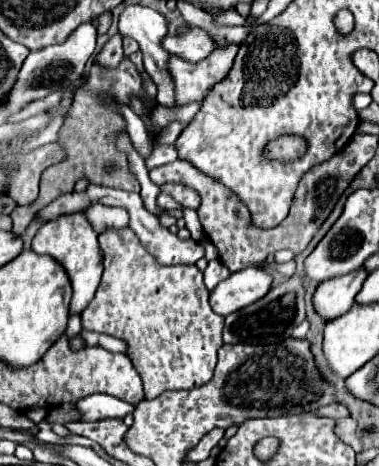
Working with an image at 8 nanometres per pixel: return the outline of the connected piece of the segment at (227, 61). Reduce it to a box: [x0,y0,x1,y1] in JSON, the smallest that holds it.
[170,45,240,105]

